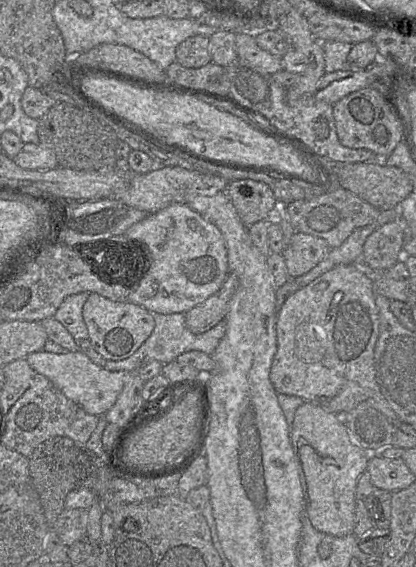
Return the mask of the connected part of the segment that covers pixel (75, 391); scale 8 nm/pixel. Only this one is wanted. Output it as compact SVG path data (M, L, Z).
M46 351L33 352L26 357L30 367L49 379L68 399L91 415L104 415L115 404L125 383L129 380L129 371L109 371L91 361L82 351L69 351L55 354Z

